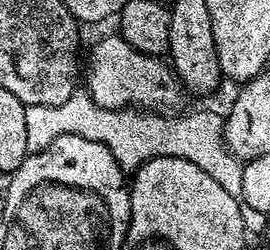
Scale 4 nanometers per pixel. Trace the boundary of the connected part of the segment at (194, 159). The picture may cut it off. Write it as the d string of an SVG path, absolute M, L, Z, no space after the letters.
M76 89L66 103L56 107L47 105L28 105L24 115L24 123L28 123L27 154L39 153L56 140L60 135L79 134L93 142L104 142L112 151L123 171L136 171L145 161L157 157L175 157L188 159L188 163L196 164L200 171L207 172L212 179L223 187L232 199L241 202L243 197L243 162L230 151L223 139L223 123L225 118L221 112L200 111L190 113L187 117L170 115L167 121L161 121L154 111L140 110L136 107L112 110L100 108L89 92Z

